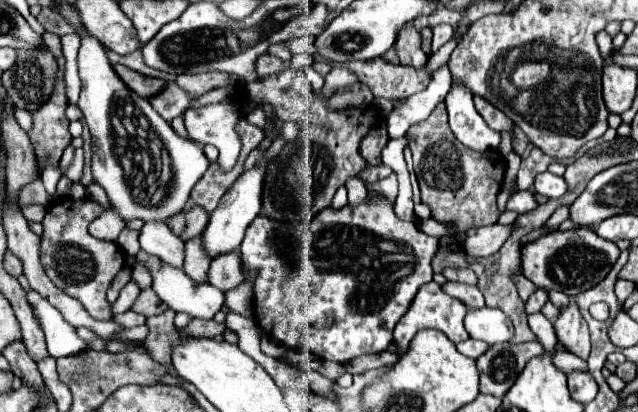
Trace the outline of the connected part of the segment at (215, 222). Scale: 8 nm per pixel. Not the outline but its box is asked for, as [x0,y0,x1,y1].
[202,166,266,260]

